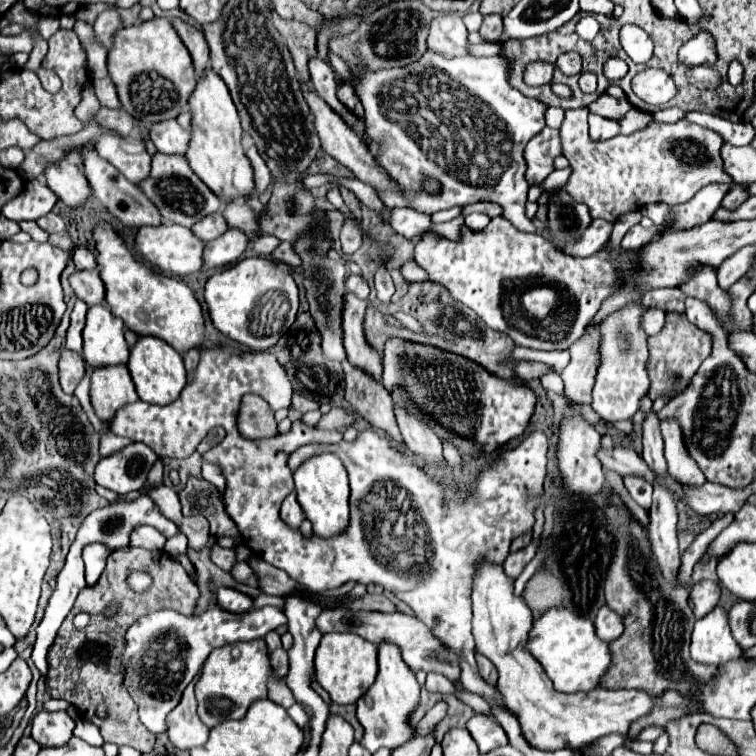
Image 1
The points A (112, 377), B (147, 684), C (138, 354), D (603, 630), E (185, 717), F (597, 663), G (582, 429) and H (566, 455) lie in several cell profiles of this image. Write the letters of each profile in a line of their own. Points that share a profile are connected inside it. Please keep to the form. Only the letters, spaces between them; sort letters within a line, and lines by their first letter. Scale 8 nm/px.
A
B
C
D
E
F
G H

